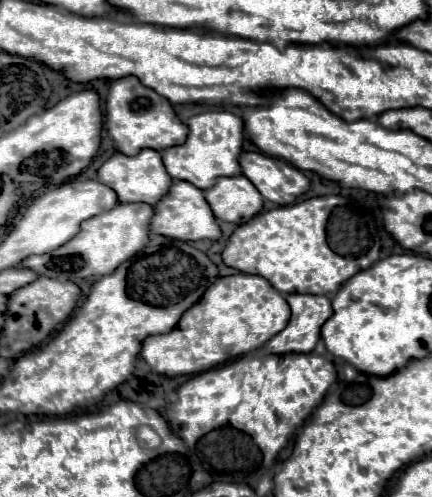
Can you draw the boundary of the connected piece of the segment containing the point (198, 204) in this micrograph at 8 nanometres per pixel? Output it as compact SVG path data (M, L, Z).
M175 180L169 194L161 198L155 206L155 216L151 220L151 232L171 236L177 240L217 240L221 236L221 228L217 218L213 218L213 210L205 202L203 190L197 190L191 182Z

